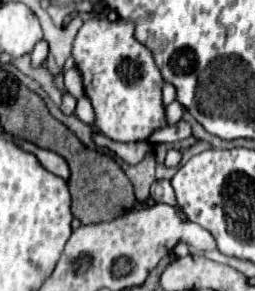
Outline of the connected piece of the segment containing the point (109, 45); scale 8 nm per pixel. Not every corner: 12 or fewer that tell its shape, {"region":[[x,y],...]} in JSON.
{"region":[[86,20],[72,56],[116,142],[164,128],[158,66],[126,20]]}

